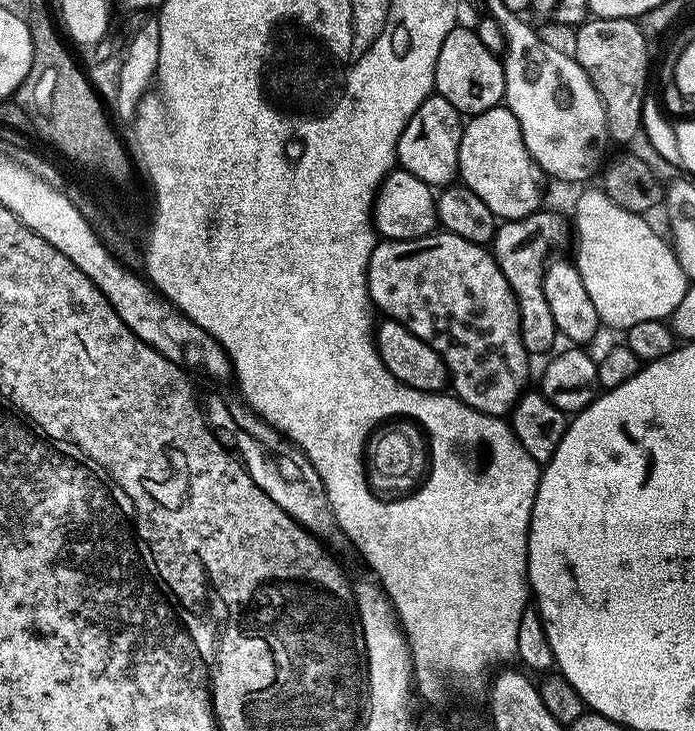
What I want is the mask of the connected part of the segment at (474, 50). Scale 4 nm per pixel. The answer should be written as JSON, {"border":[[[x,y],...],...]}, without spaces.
{"border":[[[457,26],[450,30],[436,63],[435,87],[444,90],[448,83],[456,88],[447,89],[448,100],[461,114],[475,114],[497,107],[504,100],[504,66],[501,57],[479,41],[471,27]]]}

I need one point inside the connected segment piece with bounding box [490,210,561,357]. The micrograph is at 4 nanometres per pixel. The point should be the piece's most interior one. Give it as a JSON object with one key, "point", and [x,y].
{"point":[521,246]}

